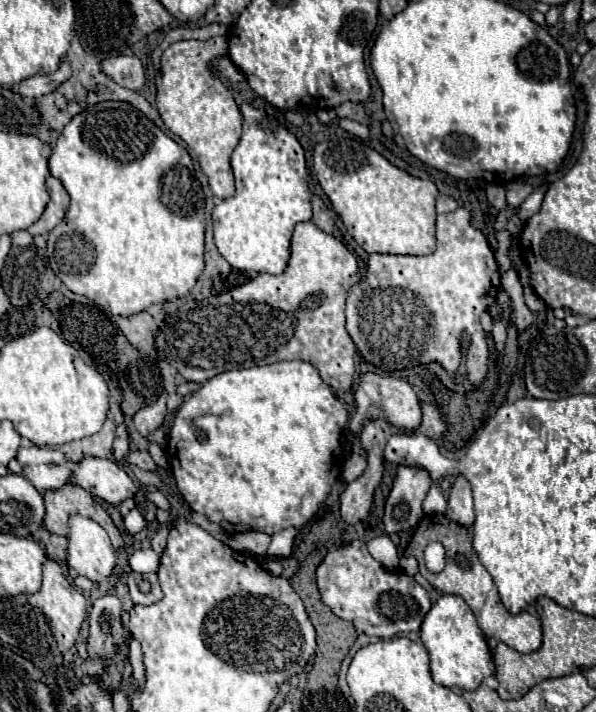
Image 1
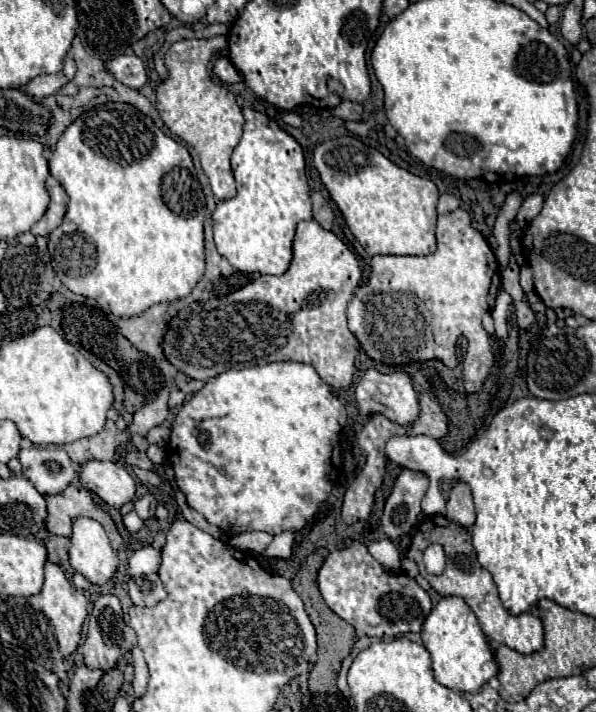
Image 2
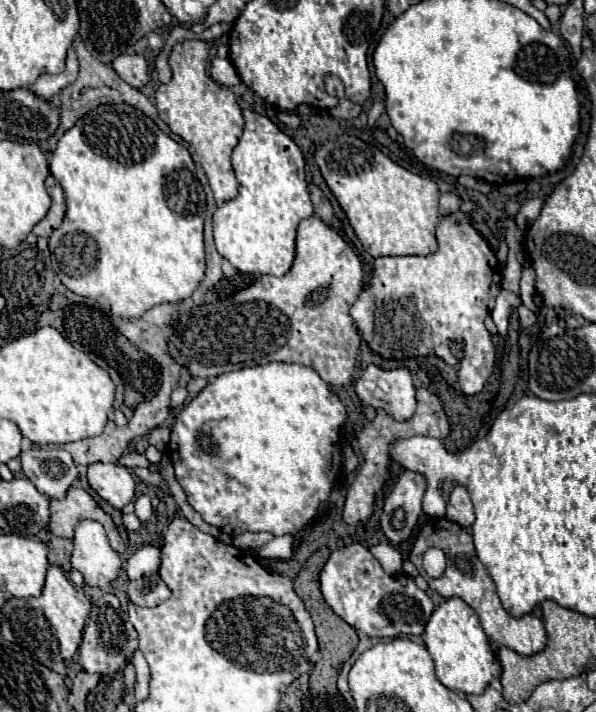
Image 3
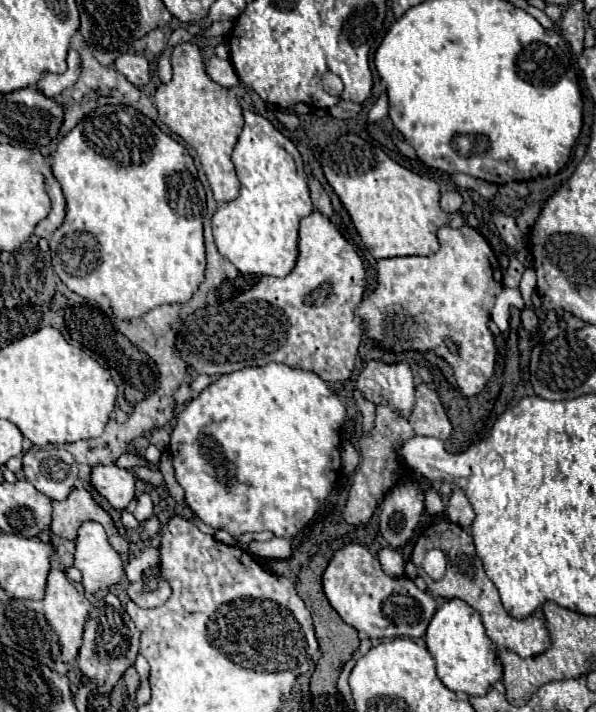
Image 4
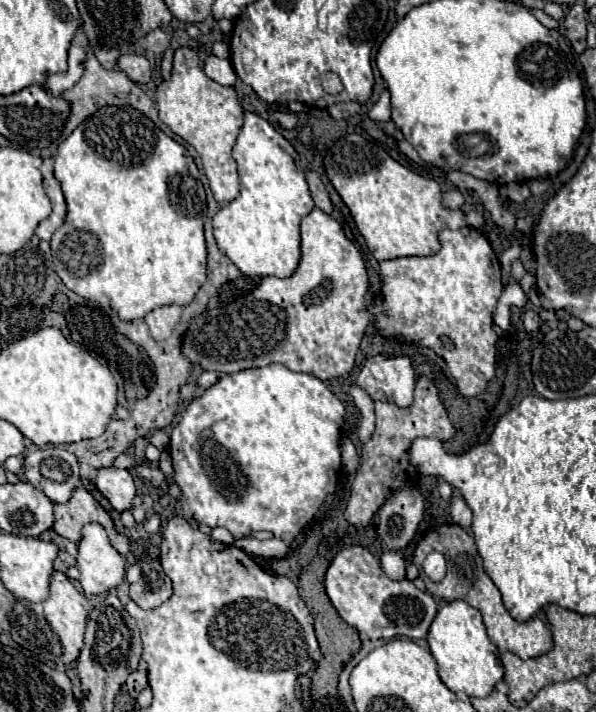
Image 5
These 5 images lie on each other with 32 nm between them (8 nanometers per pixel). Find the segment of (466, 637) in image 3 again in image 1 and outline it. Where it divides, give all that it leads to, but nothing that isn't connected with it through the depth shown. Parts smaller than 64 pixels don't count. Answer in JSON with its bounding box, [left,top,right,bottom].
[420,594,494,690]

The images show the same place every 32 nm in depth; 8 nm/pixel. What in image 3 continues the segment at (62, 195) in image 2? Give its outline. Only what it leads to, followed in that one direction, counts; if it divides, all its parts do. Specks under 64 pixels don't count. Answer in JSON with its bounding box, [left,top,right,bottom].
[32,176,66,238]

